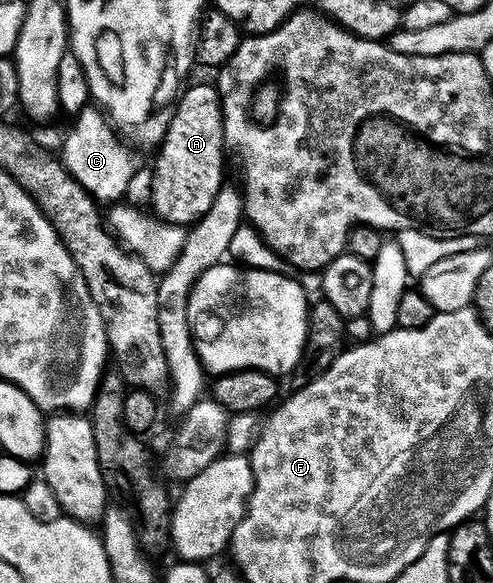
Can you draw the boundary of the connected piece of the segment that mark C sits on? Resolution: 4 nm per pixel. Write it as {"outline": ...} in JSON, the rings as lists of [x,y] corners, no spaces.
{"outline":[[[86,105],[77,112],[74,127],[83,131],[82,136],[68,134],[58,157],[67,173],[97,202],[114,203],[127,196],[125,193],[134,175],[134,163],[127,147],[120,145],[113,131],[115,128],[107,121],[105,114],[101,113],[92,108],[92,105]]]}

